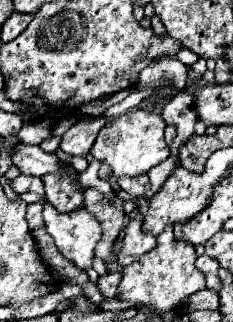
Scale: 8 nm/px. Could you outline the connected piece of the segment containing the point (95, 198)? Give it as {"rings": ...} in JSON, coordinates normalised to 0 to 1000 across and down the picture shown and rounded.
{"rings":[[[365,584],[365,627],[356,640],[433,689],[442,702],[442,733],[416,752],[408,795],[433,807],[468,807],[485,789],[485,758],[494,739],[511,733],[528,689],[536,689],[536,658],[528,646],[494,640],[459,602],[408,590],[408,584]]]}

